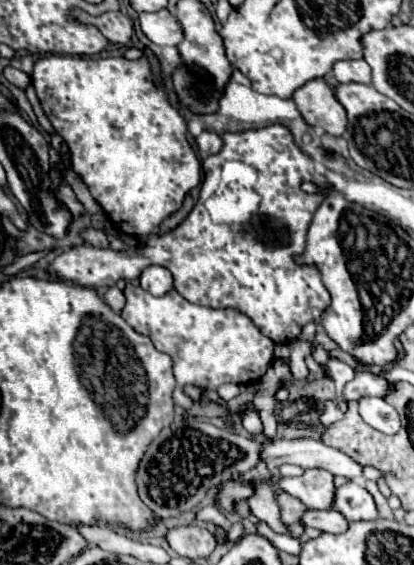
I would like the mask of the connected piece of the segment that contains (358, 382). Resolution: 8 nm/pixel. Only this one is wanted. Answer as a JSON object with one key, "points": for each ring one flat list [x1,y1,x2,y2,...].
{"points":[[358,371,356,377,346,383,344,395,348,401,360,401,364,397,386,397,392,391,392,383,376,373]]}

